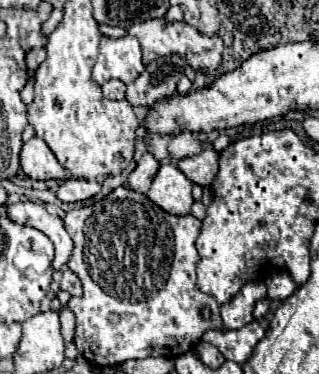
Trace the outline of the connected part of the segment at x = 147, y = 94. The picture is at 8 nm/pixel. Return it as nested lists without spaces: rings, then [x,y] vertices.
[[[173,55],[173,57],[161,57],[161,59],[153,61],[153,63],[149,63],[145,67],[145,73],[141,73],[133,83],[127,85],[127,101],[131,105],[153,107],[157,101],[161,101],[165,97],[171,97],[175,93],[177,81],[183,75],[183,67],[185,67],[185,61],[181,57],[177,57],[177,55]]]

